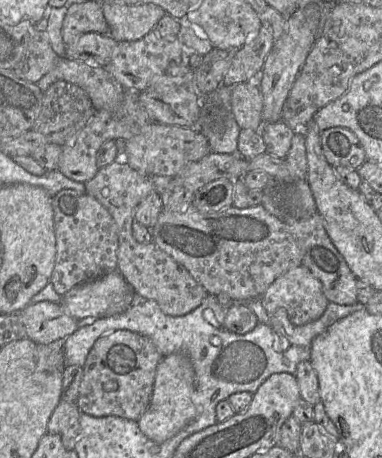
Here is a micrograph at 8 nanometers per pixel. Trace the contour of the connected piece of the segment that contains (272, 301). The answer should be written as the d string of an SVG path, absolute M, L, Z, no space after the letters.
M302 264L278 277L263 294L261 301L270 318L278 308L284 308L290 322L295 326L318 320L329 304L329 300L323 293L321 282Z

